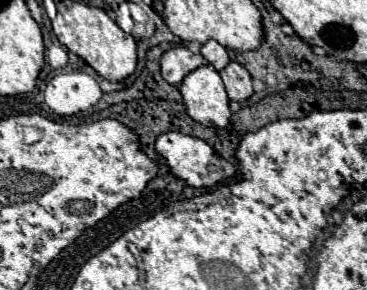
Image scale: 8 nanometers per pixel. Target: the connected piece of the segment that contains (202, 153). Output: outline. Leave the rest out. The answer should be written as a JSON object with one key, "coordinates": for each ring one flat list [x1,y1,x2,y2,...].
{"coordinates":[[174,131,172,133,162,133,156,139,156,153,160,157,164,157,164,161,168,165,168,173,172,177,180,179,188,187,212,187,212,185,236,175,236,165,234,163,214,155,212,147,206,141,184,135,184,133,174,133]]}

